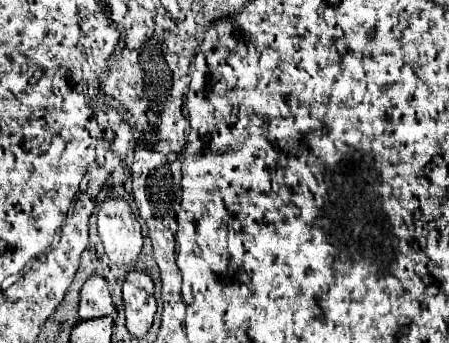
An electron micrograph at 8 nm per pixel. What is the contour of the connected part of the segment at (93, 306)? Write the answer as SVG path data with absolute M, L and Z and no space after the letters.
M93 275L85 281L79 297L79 309L77 315L85 319L97 319L97 317L111 317L115 315L115 303L111 299L111 293L107 289L107 279Z

